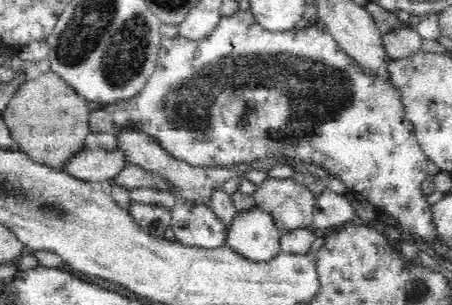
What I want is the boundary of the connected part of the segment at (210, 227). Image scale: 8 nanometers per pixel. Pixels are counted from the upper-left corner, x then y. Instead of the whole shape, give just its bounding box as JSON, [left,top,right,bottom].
[171,202,226,249]

